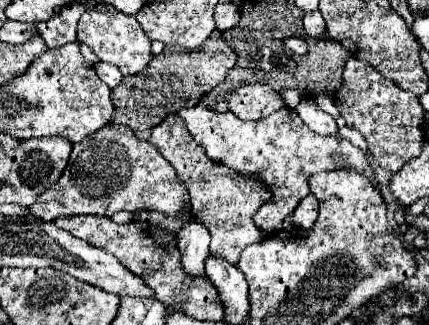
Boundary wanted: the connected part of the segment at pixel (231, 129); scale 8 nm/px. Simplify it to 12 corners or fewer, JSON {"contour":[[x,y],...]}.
{"contour":[[200,104],[176,114],[208,158],[270,192],[252,220],[278,232],[308,176],[346,168],[360,148],[312,132],[292,108],[260,120]]}

